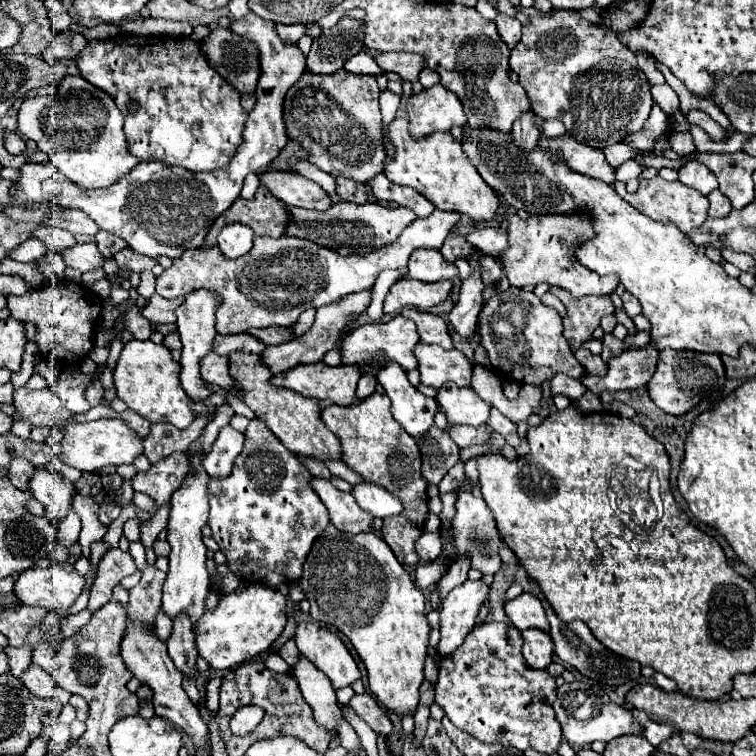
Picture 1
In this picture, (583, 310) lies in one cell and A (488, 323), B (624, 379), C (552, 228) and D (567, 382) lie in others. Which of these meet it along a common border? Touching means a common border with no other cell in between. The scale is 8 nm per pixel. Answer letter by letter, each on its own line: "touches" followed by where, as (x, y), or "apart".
A: touches (565, 336)
B: apart
C: touches (580, 296)
D: apart

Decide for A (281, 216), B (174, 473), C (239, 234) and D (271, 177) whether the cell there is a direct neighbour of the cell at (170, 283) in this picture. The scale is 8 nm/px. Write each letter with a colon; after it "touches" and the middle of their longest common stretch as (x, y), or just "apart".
A: touches (269, 236)
B: apart
C: touches (240, 256)
D: apart

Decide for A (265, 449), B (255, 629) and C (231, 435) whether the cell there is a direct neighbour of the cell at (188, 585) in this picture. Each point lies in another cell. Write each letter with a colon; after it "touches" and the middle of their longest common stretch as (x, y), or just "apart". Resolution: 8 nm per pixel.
A: touches (208, 500)
B: touches (201, 617)
C: touches (205, 469)

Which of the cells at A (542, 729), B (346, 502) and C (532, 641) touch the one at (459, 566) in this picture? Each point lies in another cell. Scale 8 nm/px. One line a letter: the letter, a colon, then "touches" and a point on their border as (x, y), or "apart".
A: apart
B: apart
C: apart

